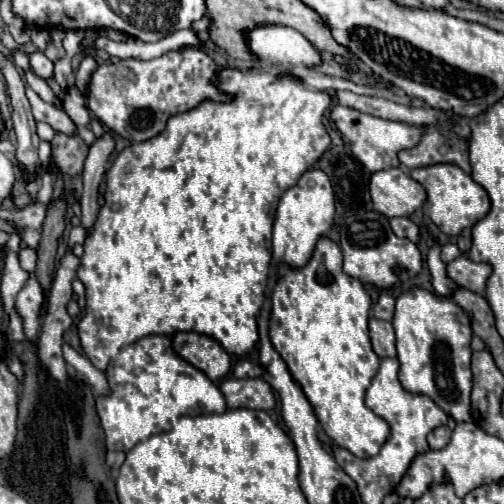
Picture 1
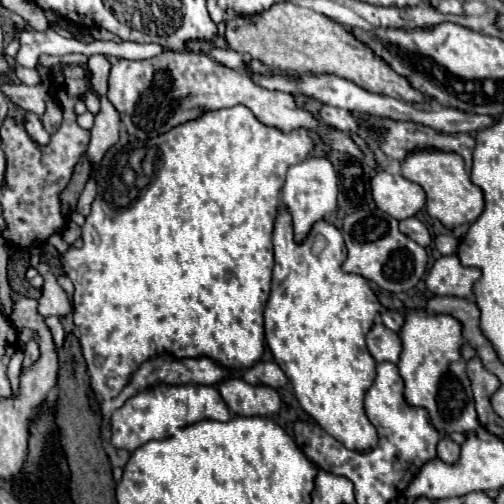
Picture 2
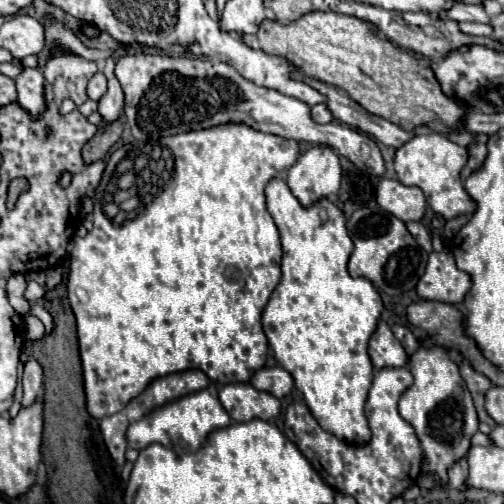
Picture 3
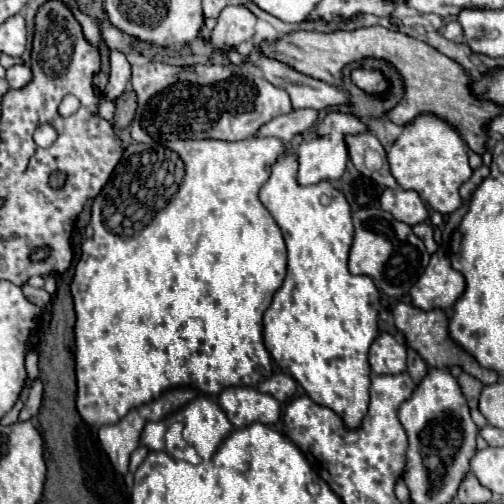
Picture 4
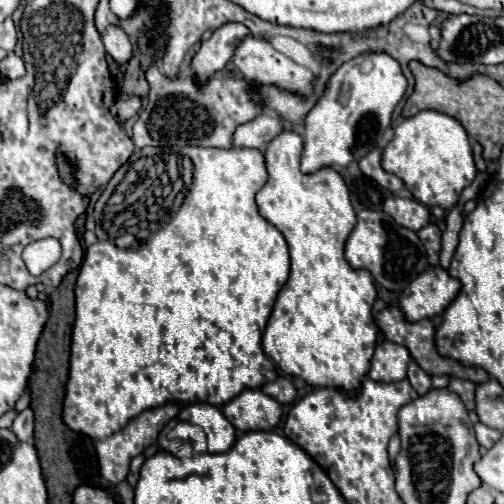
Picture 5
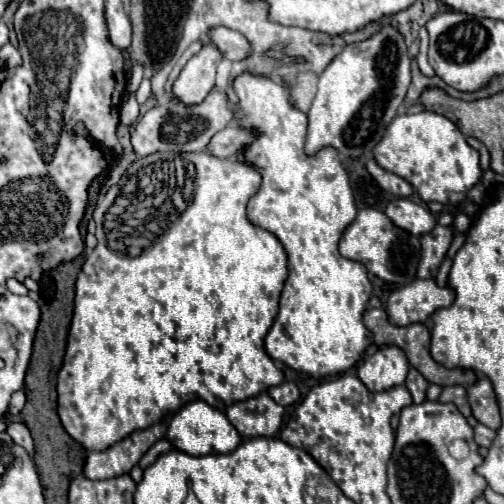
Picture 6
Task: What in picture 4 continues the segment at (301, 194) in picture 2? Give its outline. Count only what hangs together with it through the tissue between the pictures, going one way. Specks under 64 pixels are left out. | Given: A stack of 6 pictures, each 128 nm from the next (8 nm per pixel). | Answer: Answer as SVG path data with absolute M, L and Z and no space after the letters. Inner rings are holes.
M346 112L328 114L316 126L316 134L320 138L312 138L312 140L300 144L300 148L298 148L298 154L296 154L296 160L298 160L298 184L300 186L310 186L310 184L318 184L322 180L328 180L328 182L338 180L344 174L346 162L348 162L344 134L358 134L358 132L366 132L366 126L356 116L346 114Z

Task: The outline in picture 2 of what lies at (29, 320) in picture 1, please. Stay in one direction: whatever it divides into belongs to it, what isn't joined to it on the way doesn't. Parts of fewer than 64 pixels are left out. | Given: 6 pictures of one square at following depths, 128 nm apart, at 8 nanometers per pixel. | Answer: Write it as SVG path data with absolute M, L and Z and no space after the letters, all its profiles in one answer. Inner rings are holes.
M36 338L28 340L28 344L26 344L26 348L24 348L24 366L32 364L32 360L36 360L38 354L40 354L40 350L38 350L38 342L36 342Z

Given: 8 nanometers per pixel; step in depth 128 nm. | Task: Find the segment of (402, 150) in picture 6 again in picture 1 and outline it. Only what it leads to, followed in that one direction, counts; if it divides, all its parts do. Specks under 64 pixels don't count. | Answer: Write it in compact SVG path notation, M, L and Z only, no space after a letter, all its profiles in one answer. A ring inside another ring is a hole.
M434 164L426 168L414 168L410 176L416 182L420 182L428 192L428 198L422 206L424 214L448 236L458 236L464 228L472 228L478 220L482 220L490 212L488 192L480 184L476 184L472 176L468 176L462 168L454 164Z

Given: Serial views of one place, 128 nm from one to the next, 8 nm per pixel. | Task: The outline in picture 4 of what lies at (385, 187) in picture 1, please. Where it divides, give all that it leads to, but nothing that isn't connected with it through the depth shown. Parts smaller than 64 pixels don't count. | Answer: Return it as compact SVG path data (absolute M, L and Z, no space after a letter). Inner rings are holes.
M386 188L380 196L380 206L382 210L390 212L396 220L414 226L420 224L428 218L428 208L414 190L404 190L404 188Z

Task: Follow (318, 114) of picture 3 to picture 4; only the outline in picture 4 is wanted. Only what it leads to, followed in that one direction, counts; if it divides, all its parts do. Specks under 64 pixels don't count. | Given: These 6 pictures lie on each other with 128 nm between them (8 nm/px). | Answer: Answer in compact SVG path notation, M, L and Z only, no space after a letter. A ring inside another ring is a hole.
M300 108L300 110L294 110L290 114L270 120L268 124L264 124L260 128L258 136L276 136L288 144L296 134L312 130L316 126L316 122L318 122L318 110Z

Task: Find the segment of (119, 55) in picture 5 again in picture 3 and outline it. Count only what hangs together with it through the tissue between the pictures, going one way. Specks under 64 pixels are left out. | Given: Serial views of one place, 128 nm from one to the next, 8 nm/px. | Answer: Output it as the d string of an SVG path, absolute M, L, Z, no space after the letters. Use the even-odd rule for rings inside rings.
M108 58L104 64L104 76L108 80L108 92L98 102L98 114L102 116L104 124L112 124L122 116L124 110L124 94L120 92L120 82L114 76L114 60Z

